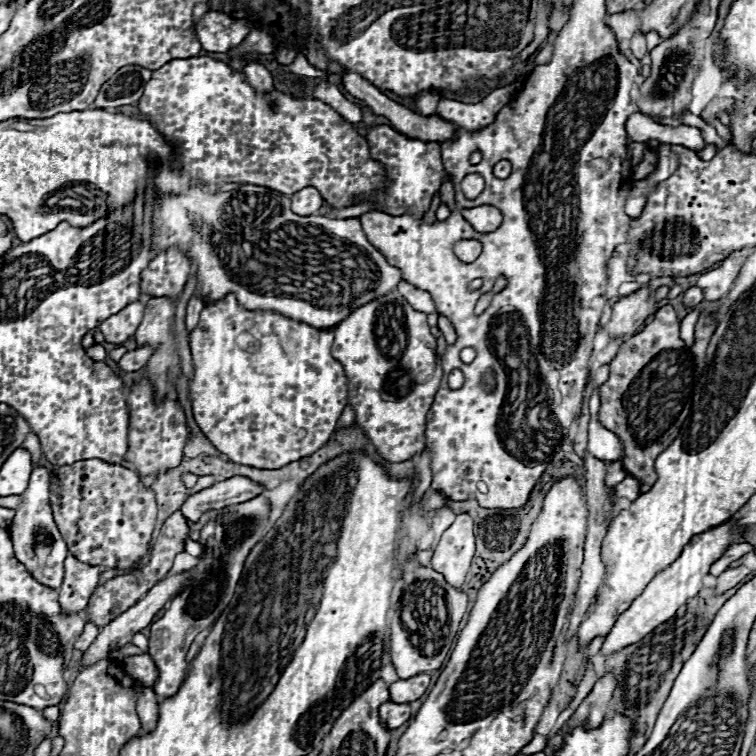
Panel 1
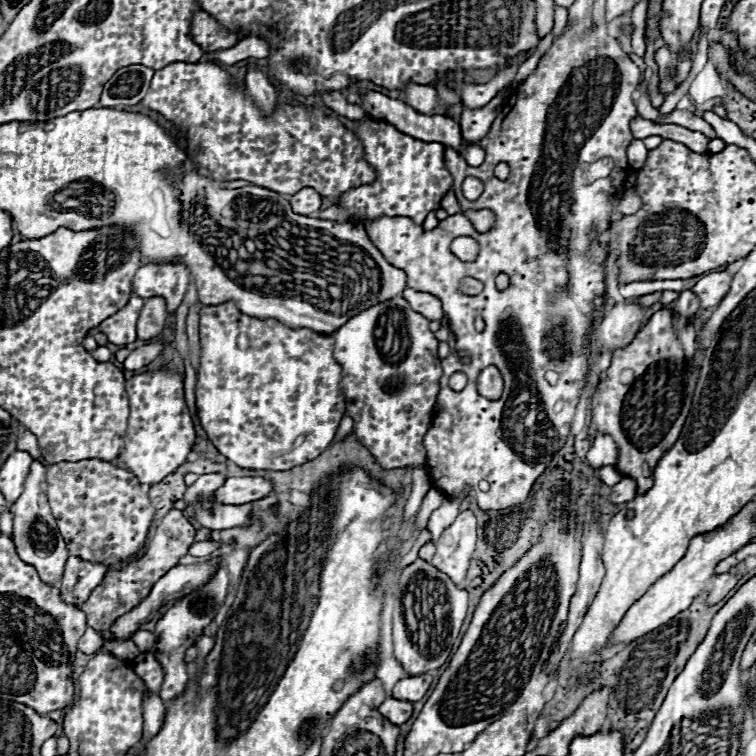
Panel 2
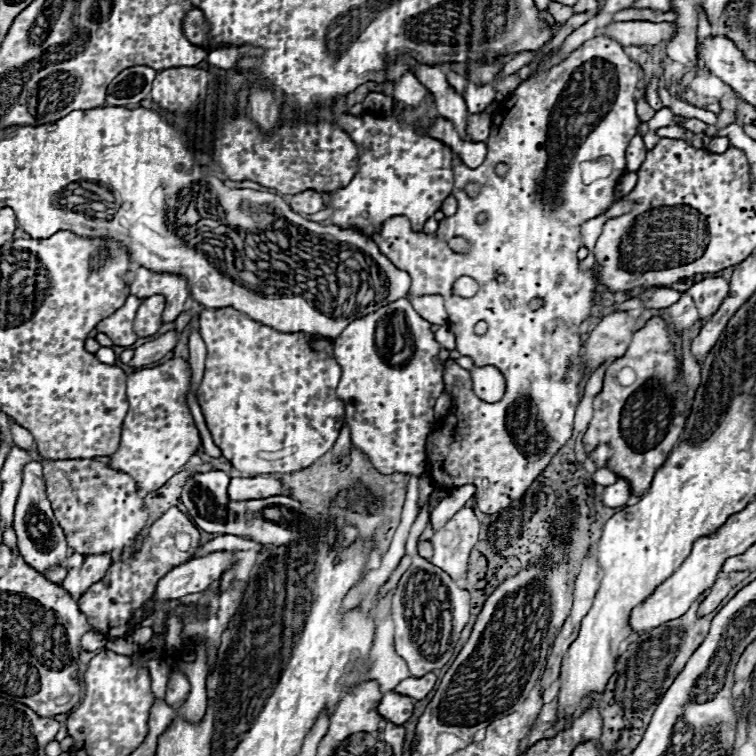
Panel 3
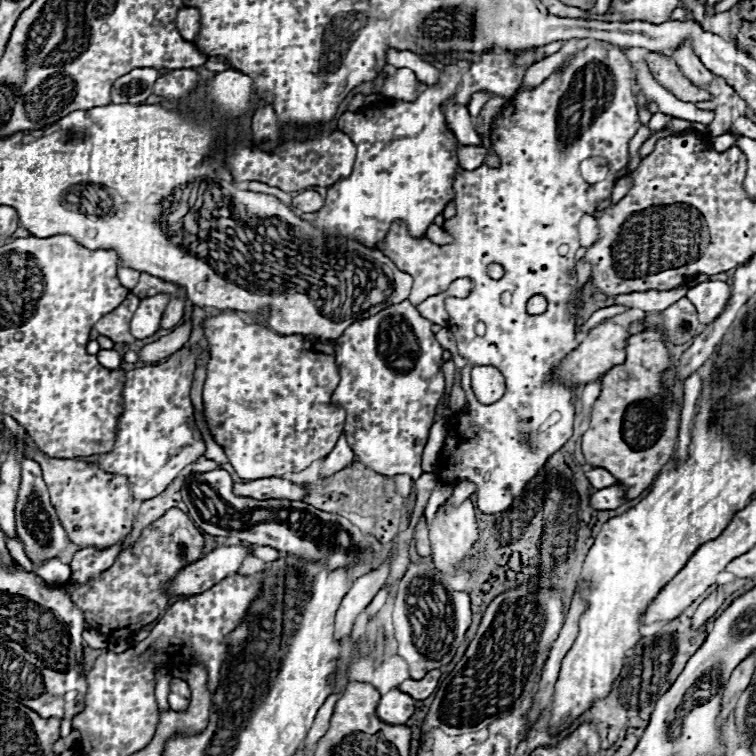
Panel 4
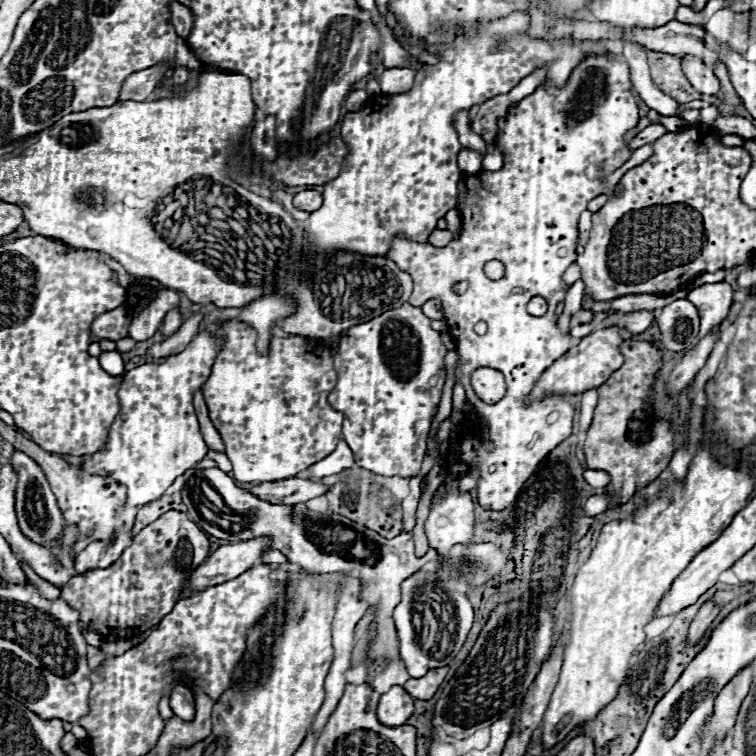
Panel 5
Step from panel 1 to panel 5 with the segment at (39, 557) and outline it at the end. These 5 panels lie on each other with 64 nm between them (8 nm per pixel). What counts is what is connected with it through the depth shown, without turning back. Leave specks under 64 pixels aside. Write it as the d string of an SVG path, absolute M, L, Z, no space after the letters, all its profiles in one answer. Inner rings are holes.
M14 450L8 456L8 464L14 468L14 472L18 474L18 484L16 484L16 514L18 514L18 524L20 530L24 532L24 536L28 536L32 542L42 544L42 546L50 546L52 542L56 542L60 538L60 530L62 530L62 512L56 504L56 496L50 490L50 484L46 480L44 470L40 468L40 464L36 464L30 456L26 456L20 450Z

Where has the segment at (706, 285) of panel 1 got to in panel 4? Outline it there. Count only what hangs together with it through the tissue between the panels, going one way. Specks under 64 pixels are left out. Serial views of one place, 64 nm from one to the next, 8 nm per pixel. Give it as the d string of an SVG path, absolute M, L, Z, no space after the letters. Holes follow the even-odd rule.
M708 280L708 282L702 282L694 288L690 288L686 298L692 300L692 304L698 310L700 324L706 326L712 320L716 320L716 316L720 316L720 312L724 312L730 294L732 294L732 288L726 282Z

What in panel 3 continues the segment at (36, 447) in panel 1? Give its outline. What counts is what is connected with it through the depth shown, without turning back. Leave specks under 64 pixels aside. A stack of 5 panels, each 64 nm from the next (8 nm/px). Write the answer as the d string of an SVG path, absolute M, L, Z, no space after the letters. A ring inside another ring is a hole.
M12 422L12 438L14 438L16 446L20 446L22 450L36 450L36 442L34 442L32 434L26 428L18 426L16 422Z

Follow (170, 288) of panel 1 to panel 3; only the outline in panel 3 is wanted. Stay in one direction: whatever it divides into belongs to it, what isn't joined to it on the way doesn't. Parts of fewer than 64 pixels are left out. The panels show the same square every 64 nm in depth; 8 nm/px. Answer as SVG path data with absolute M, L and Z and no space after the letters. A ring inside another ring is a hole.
M138 268L136 280L132 282L130 290L134 296L140 296L140 300L154 294L166 296L166 310L162 316L164 322L174 322L184 310L184 302L188 298L188 288L184 278L172 274L156 274L146 268Z

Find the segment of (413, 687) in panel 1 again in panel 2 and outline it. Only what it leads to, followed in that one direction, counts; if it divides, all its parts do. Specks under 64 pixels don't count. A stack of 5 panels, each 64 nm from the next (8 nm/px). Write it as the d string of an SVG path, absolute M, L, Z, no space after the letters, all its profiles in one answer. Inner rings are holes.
M422 674L422 676L410 676L410 678L404 678L400 680L394 690L392 690L392 696L396 696L398 700L420 700L432 686L432 676L430 674Z

